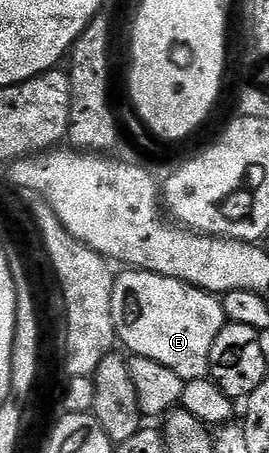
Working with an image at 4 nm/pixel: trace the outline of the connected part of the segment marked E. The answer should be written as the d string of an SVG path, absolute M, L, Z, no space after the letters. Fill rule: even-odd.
M131 268L123 272L125 274L117 273L112 283L112 319L119 345L124 345L123 349L129 355L146 356L146 360L158 360L158 364L166 364L166 368L178 372L182 379L209 377L210 348L226 324L223 301L217 295L177 278Z

